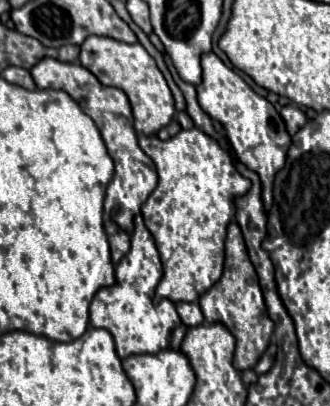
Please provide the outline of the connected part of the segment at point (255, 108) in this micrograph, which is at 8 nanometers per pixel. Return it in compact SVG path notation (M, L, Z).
M212 52L202 56L202 84L196 86L196 92L198 92L198 104L202 106L202 110L210 118L222 122L238 160L260 176L262 204L264 204L264 210L268 212L272 204L274 176L278 170L282 170L282 164L286 164L286 152L292 140L282 116L266 98L258 96L234 70L230 70Z

